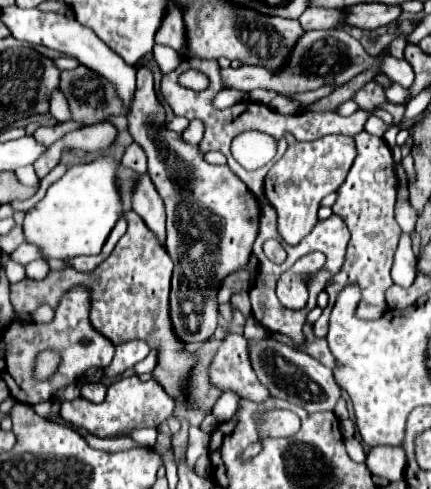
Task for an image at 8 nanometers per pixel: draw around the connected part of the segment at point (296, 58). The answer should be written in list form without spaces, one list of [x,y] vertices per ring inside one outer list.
[[[342,28],[338,30],[312,30],[306,32],[300,38],[300,44],[296,44],[296,52],[292,52],[292,58],[288,62],[288,68],[284,72],[278,72],[272,76],[270,72],[264,72],[264,68],[256,66],[240,66],[240,68],[220,68],[220,76],[224,82],[226,90],[240,90],[240,92],[250,92],[254,88],[266,88],[266,90],[276,90],[280,94],[290,94],[290,92],[306,92],[306,90],[316,90],[326,84],[336,84],[342,86],[346,84],[352,76],[358,72],[364,72],[368,68],[376,68],[384,72],[392,82],[410,88],[414,84],[414,70],[406,60],[394,58],[392,54],[386,56],[370,56],[362,44],[352,38],[348,32]]]

